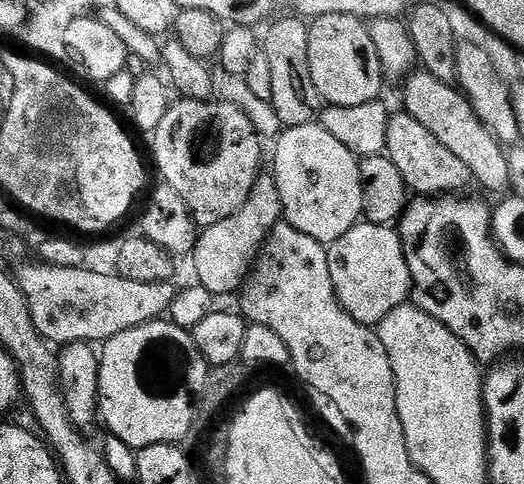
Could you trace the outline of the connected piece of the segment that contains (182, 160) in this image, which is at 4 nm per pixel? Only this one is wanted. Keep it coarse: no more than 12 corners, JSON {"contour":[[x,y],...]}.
{"contour":[[173,101],[151,135],[197,227],[246,203],[262,139],[244,111]]}

